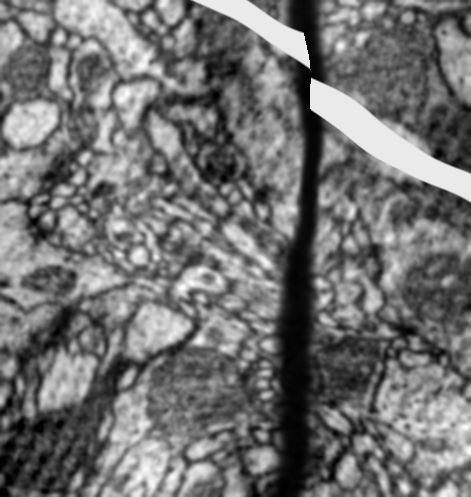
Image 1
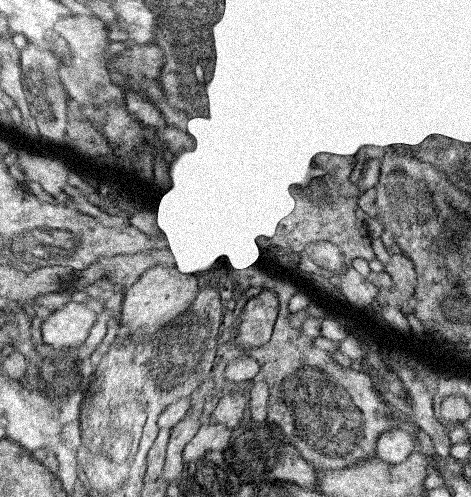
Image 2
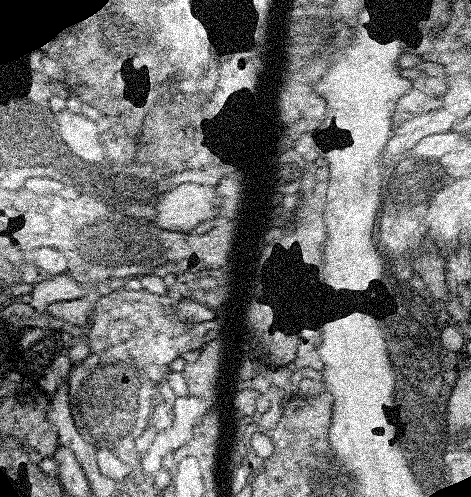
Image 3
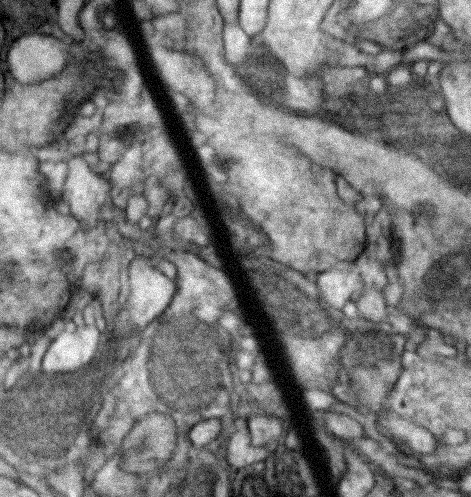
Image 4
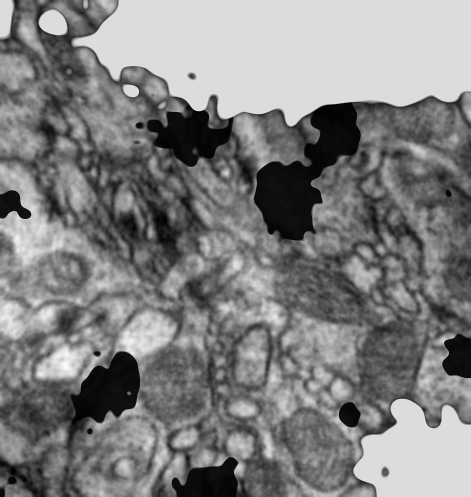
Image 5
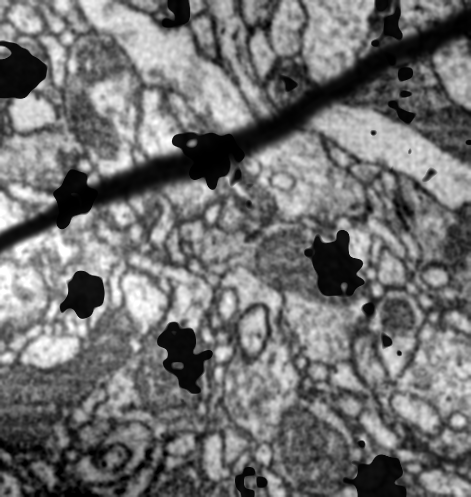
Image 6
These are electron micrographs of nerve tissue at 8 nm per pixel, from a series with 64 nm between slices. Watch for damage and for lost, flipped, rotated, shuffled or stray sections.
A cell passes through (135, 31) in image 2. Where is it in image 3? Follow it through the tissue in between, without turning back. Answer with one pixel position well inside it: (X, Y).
(432, 87)

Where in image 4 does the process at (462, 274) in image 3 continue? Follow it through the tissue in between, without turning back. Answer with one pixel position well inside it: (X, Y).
(351, 56)

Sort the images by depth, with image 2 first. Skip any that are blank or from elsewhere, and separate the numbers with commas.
2, 5, 1, 4, 6, 3

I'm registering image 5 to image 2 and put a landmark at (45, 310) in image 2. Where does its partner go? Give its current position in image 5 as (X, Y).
(42, 351)

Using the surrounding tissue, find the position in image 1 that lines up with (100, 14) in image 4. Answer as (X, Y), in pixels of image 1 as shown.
(80, 65)

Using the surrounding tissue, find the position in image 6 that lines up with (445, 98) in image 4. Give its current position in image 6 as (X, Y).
(441, 74)

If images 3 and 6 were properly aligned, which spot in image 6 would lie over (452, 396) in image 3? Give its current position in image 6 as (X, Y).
(446, 90)

